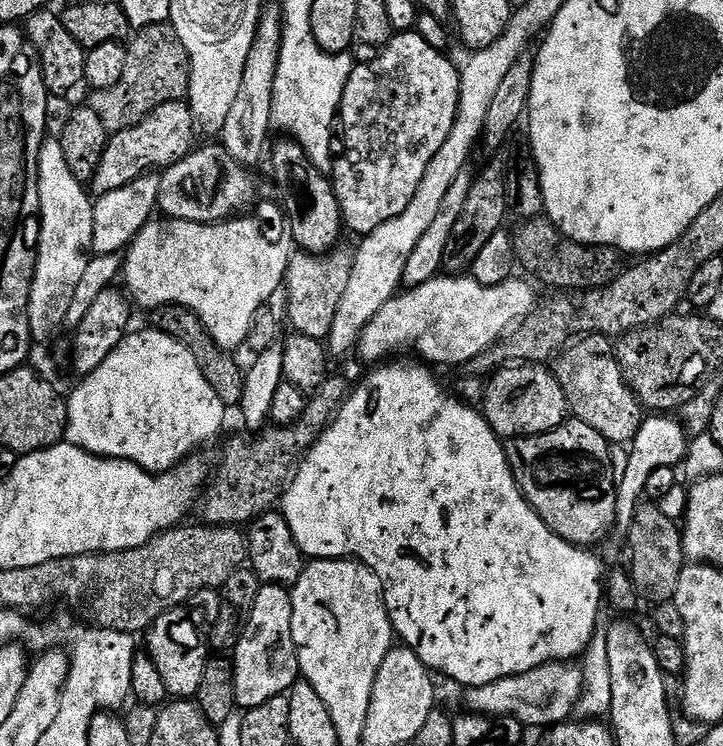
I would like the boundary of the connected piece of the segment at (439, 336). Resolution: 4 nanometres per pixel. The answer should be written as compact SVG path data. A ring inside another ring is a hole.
M440 274L424 285L401 291L364 327L358 353L372 366L399 357L399 352L412 351L432 366L467 366L537 311L536 292L524 280L511 278L500 285L483 285L471 274Z

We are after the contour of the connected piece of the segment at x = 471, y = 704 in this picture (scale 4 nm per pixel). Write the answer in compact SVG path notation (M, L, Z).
M553 662L534 670L515 672L513 676L489 684L479 684L476 688L468 688L464 704L469 713L478 716L513 716L529 729L548 730L565 723L575 713L583 689L584 670L579 663Z

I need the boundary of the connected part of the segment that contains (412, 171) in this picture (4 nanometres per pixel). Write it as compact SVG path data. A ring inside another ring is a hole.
M416 30L393 35L380 56L372 62L357 63L344 87L339 123L344 123L344 149L335 157L330 179L340 203L347 231L367 234L390 222L406 206L430 166L430 158L450 138L460 105L460 68L452 65L443 51L435 49Z

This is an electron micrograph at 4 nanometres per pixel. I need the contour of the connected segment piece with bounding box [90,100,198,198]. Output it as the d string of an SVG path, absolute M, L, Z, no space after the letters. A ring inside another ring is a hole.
M184 100L166 102L166 106L158 106L138 126L130 126L121 132L109 135L106 154L102 154L102 162L92 175L90 192L99 198L129 186L140 176L153 170L163 170L182 162L197 147L198 129L196 119L192 117L192 109Z

